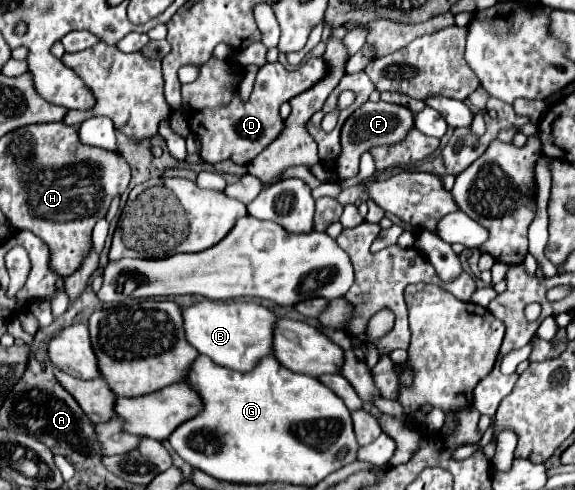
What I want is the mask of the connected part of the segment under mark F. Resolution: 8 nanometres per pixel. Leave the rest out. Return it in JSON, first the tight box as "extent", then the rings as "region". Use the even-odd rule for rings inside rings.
{"extent":[336,101,414,181],"region":[[[366,101],[360,109],[356,109],[356,113],[352,113],[344,127],[342,127],[342,155],[338,159],[338,165],[336,165],[336,177],[340,181],[344,179],[352,179],[358,175],[358,163],[360,163],[360,157],[362,153],[370,151],[374,145],[394,145],[398,141],[404,141],[406,133],[414,127],[414,115],[408,107],[404,105],[390,105],[390,103],[384,103],[384,101],[378,101],[378,103],[372,103],[372,101]]]}

